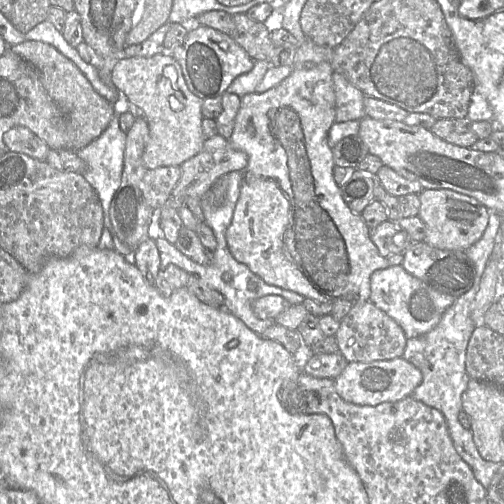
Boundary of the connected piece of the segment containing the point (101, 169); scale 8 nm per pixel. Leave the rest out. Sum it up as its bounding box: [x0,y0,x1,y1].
[76,93,135,259]

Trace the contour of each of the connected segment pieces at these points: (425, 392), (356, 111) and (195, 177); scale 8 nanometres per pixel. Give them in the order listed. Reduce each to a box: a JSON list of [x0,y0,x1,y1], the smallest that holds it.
[[402,214,503,488],[332,72,366,122],[169,134,248,210]]

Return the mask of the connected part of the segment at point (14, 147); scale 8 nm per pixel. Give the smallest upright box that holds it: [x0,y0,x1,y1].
[1,126,50,161]

